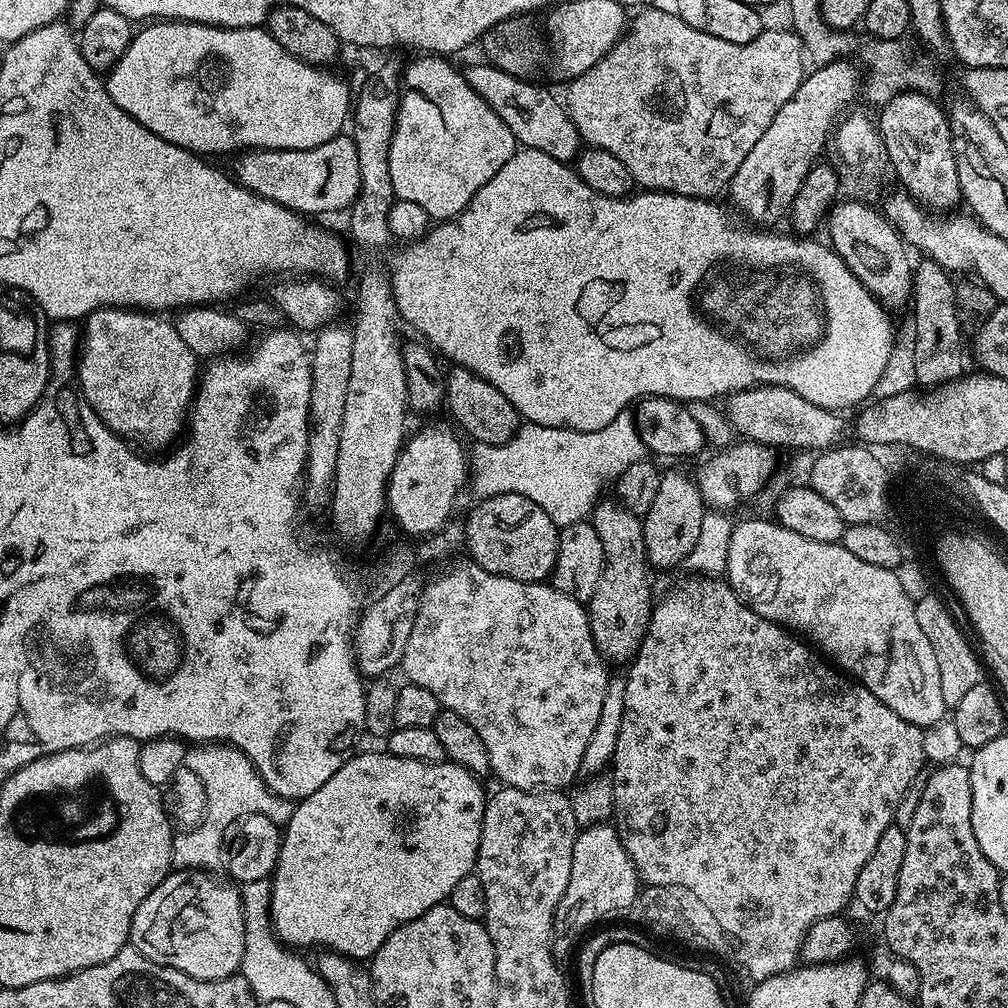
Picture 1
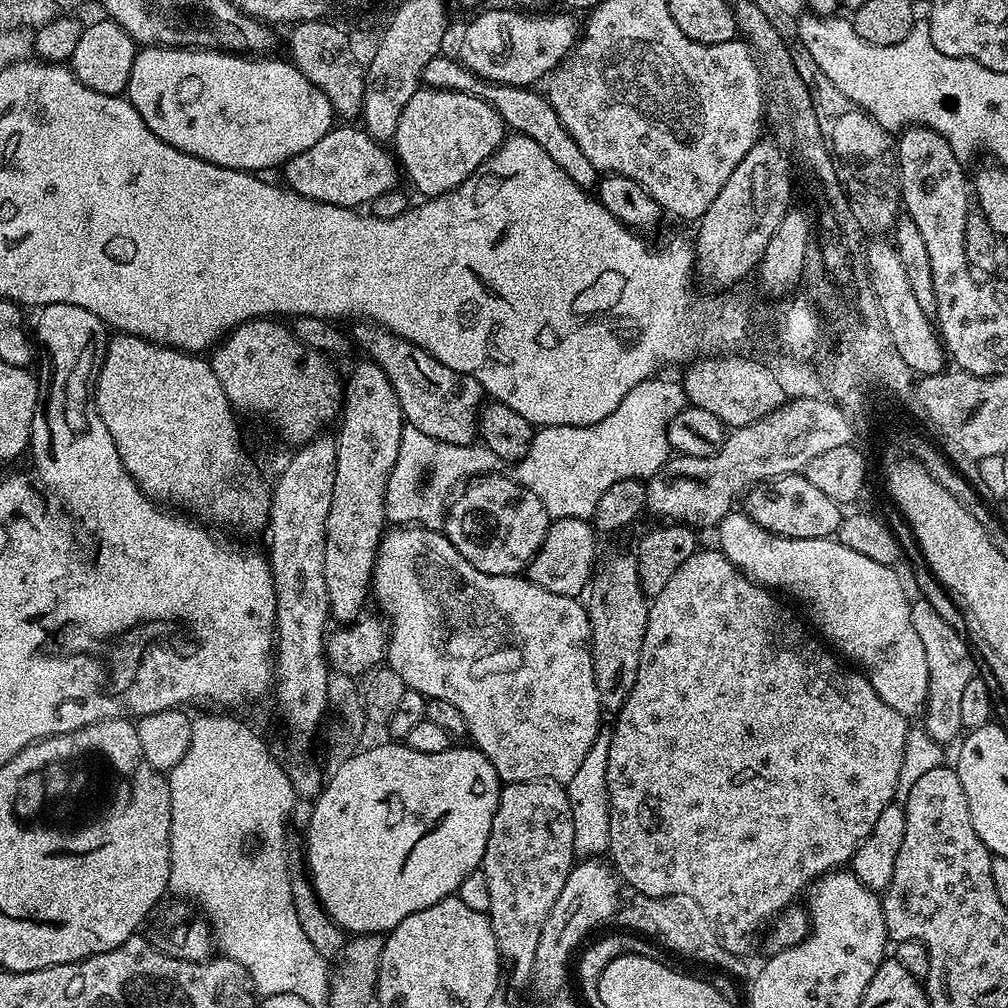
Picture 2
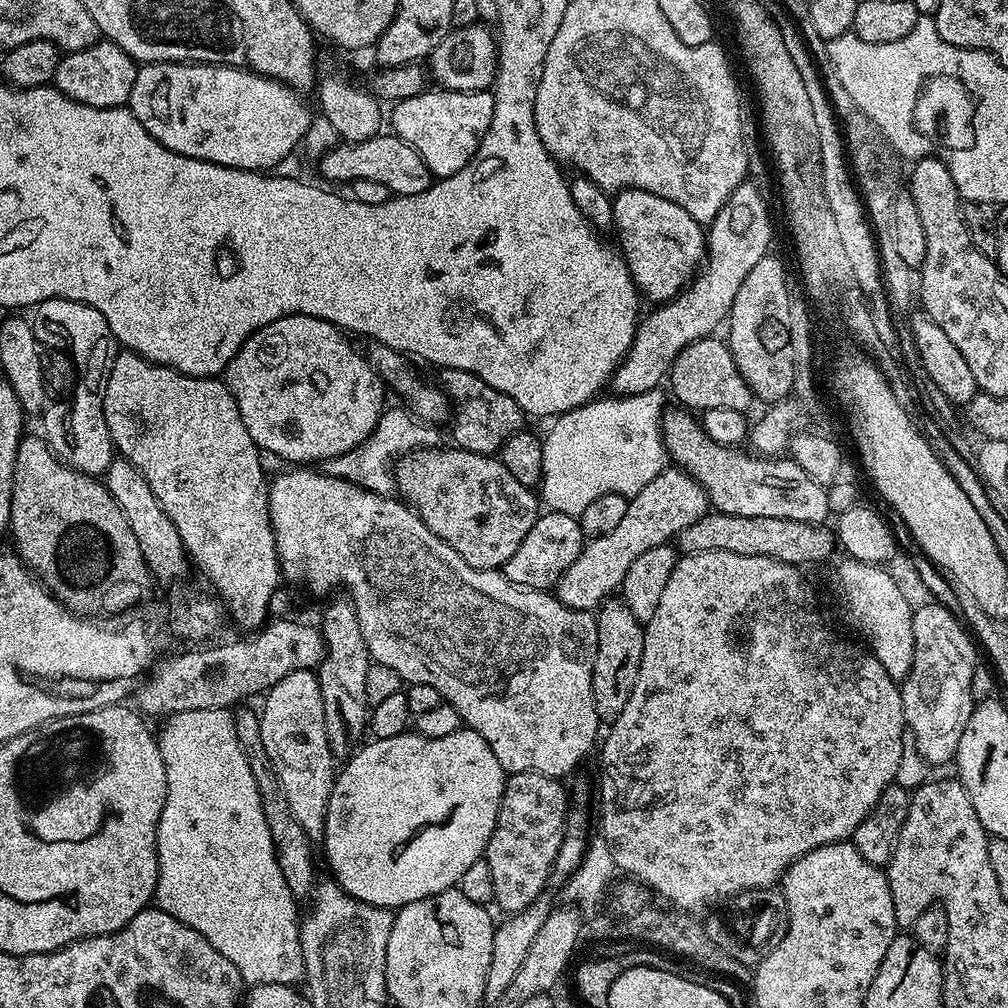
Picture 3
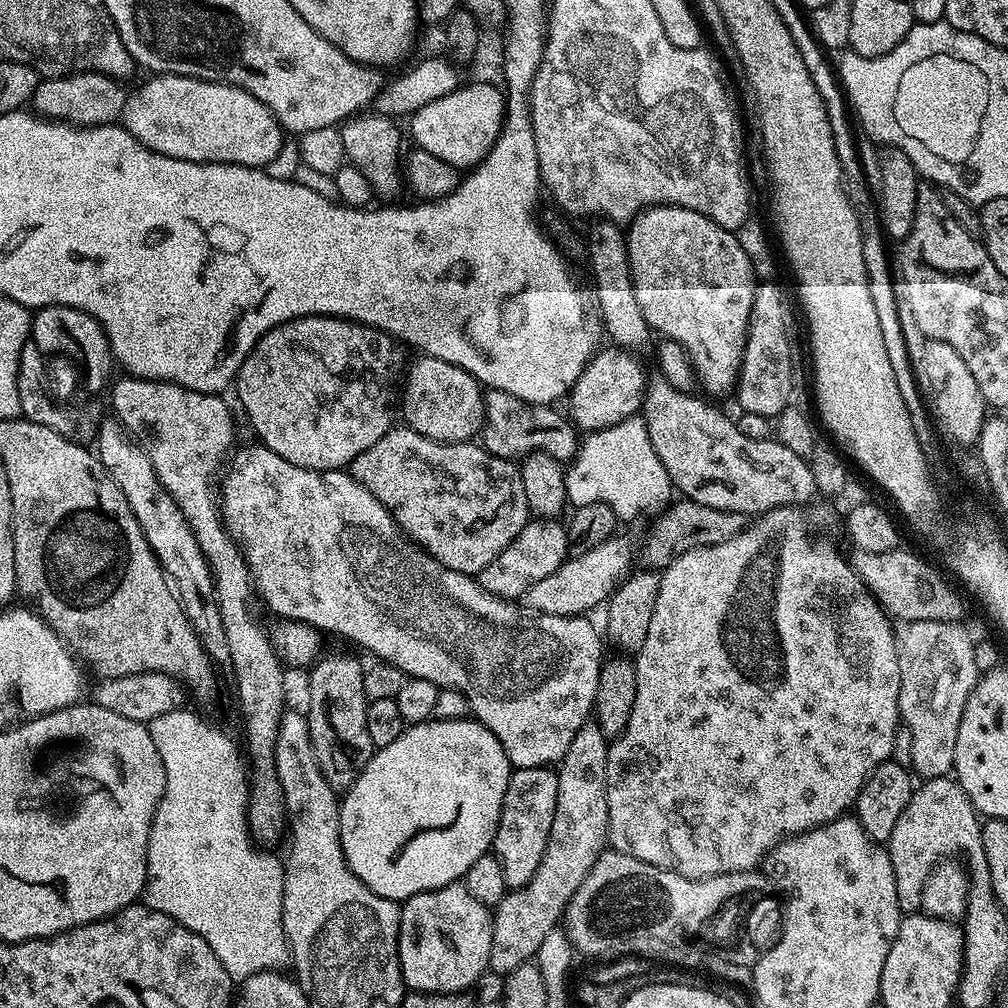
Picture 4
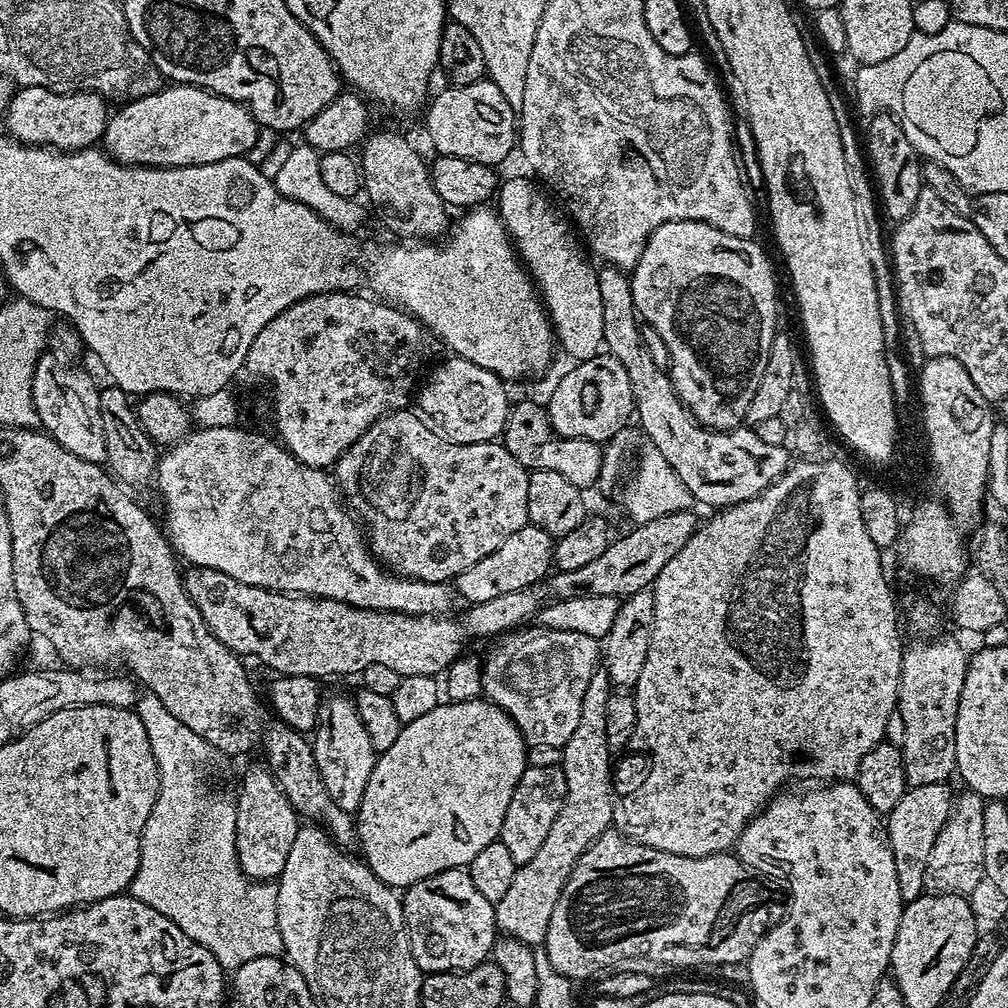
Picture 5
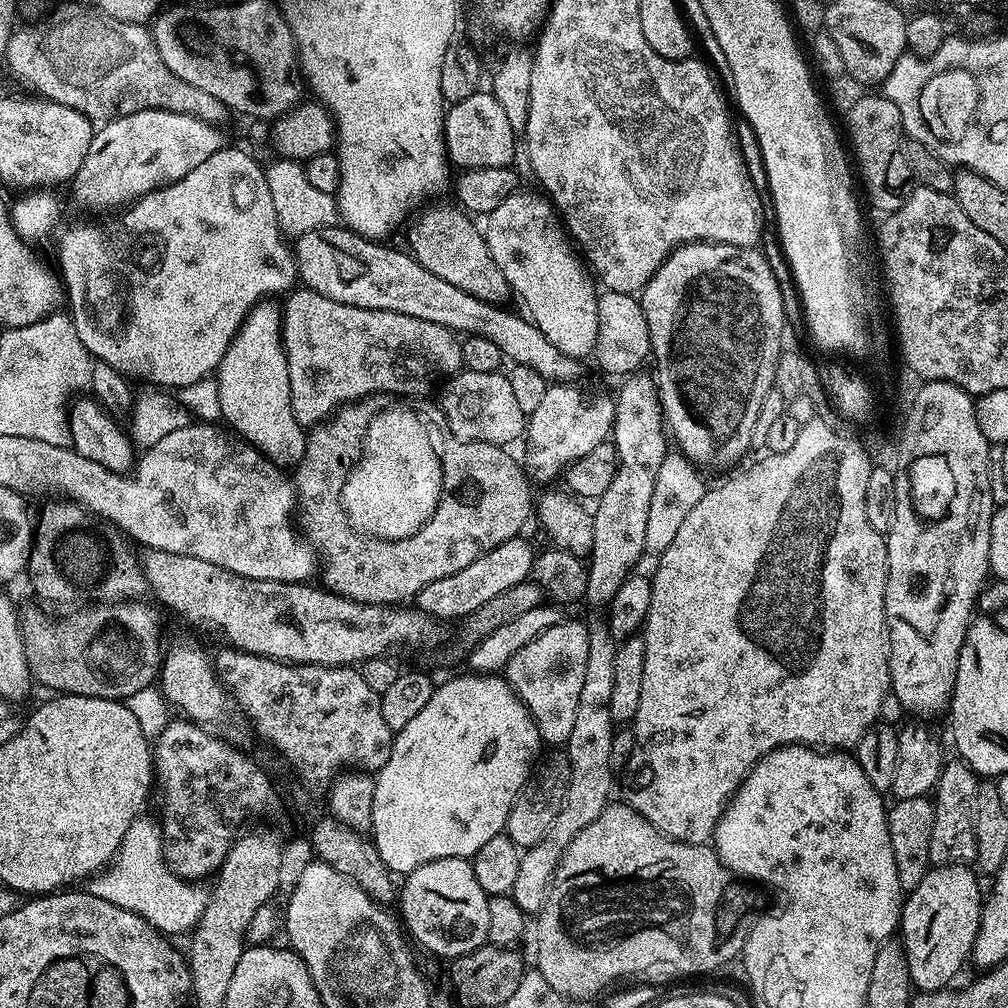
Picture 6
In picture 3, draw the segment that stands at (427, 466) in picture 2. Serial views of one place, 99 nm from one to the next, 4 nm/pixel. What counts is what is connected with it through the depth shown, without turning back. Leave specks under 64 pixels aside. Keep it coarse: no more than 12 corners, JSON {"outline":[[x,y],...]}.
{"outline":[[389,407],[364,443],[323,461],[326,476],[392,496],[394,465],[435,449],[439,427]]}

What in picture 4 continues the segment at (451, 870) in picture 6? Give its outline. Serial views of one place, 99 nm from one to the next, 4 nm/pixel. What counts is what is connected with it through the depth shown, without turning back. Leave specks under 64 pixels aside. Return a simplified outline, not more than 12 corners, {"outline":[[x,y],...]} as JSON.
{"outline":[[447,884],[403,901],[405,989],[468,992],[492,912]]}

